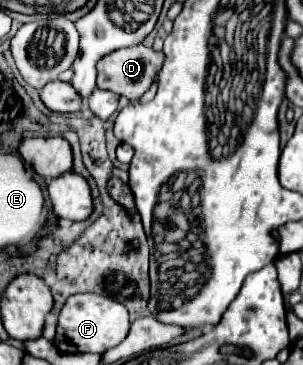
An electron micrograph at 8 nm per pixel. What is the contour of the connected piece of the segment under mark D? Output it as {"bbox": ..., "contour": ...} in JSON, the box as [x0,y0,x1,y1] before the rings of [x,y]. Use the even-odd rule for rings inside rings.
{"bbox":[98,44,164,102],"contour":[[[144,44],[120,48],[98,64],[98,86],[104,90],[112,90],[120,96],[126,96],[130,102],[136,102],[142,98],[142,94],[154,84],[160,68],[164,64],[164,52],[154,52],[152,48],[146,48]]]}

